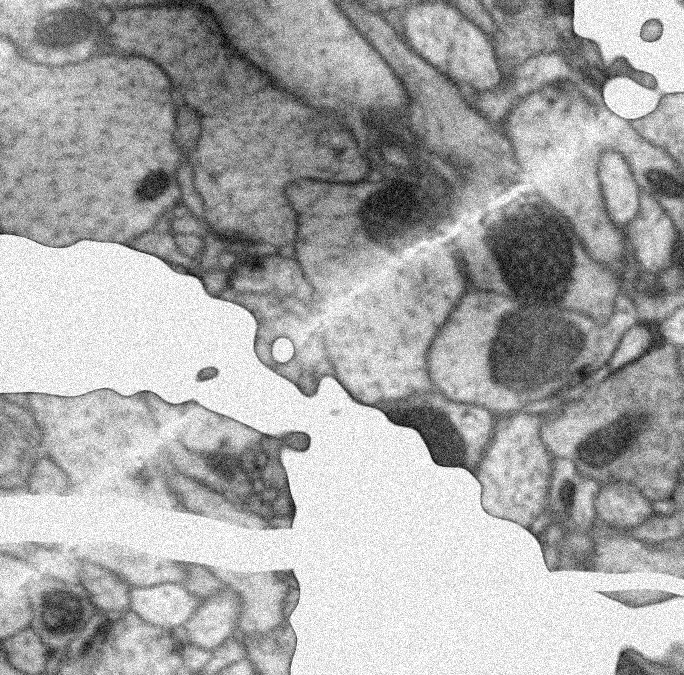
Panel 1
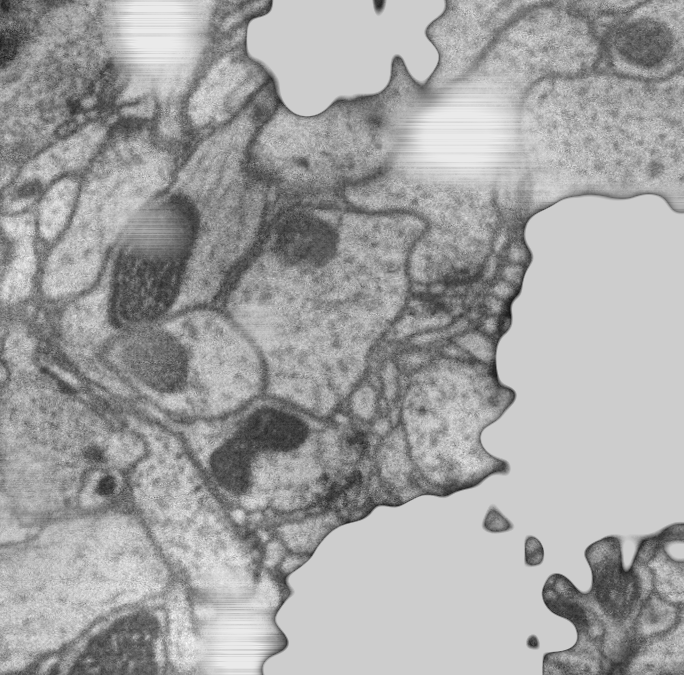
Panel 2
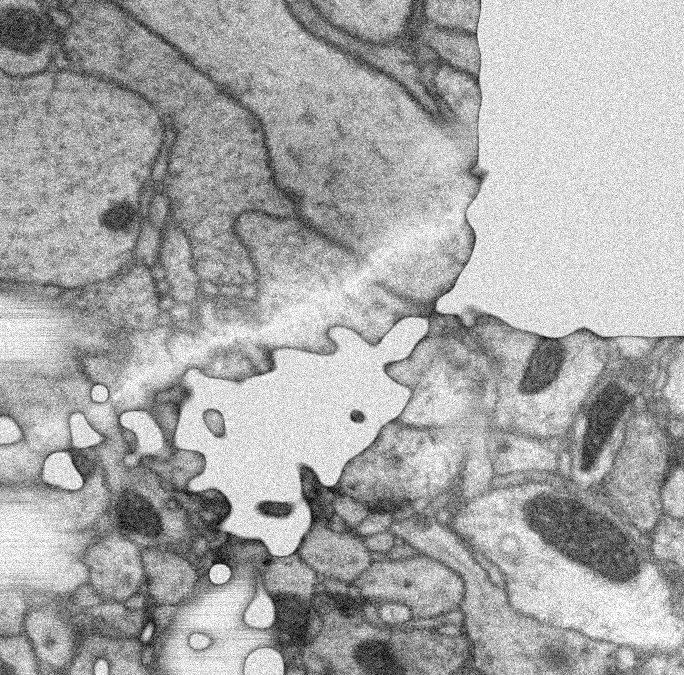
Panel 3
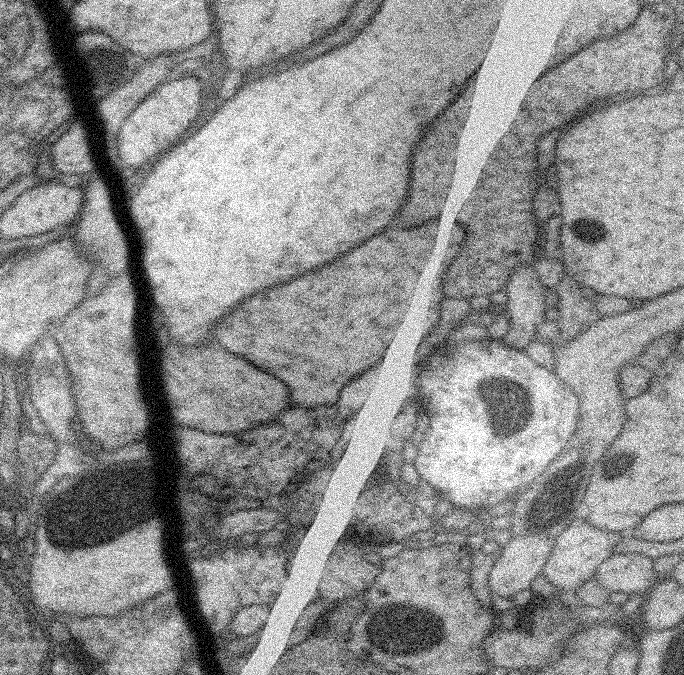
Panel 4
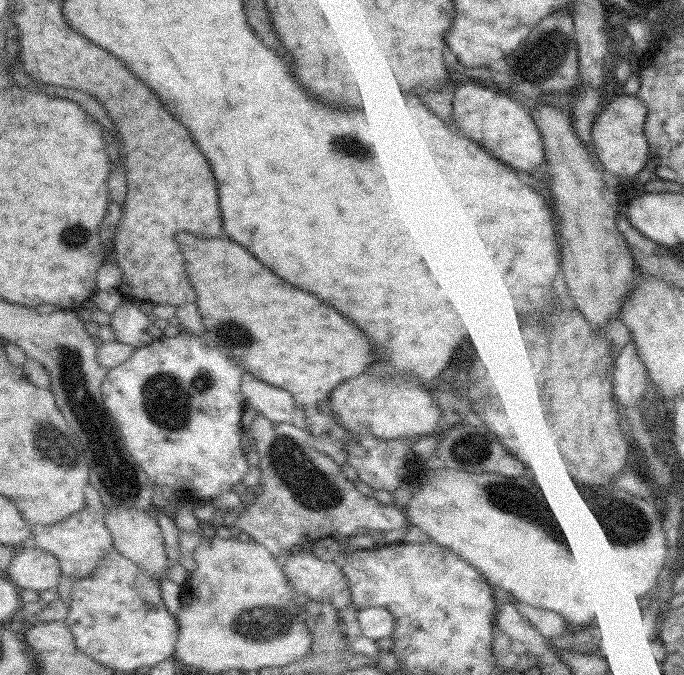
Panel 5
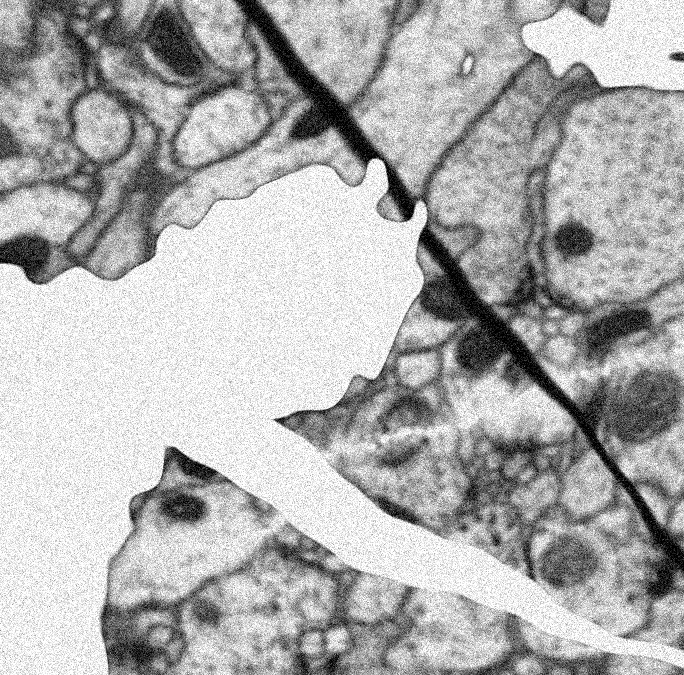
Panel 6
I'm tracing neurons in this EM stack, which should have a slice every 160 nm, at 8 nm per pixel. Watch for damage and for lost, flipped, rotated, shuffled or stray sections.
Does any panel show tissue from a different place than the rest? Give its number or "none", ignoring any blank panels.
none

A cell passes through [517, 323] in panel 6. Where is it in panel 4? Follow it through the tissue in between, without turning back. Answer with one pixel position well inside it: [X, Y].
[527, 308]

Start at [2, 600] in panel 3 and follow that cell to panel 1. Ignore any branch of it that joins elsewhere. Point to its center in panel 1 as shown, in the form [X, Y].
[25, 652]

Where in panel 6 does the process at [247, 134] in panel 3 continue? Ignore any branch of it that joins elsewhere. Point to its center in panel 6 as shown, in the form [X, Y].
[486, 179]

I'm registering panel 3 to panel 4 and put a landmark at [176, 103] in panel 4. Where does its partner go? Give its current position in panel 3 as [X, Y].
[464, 100]

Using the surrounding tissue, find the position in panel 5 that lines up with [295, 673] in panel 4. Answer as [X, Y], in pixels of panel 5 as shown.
[371, 666]

